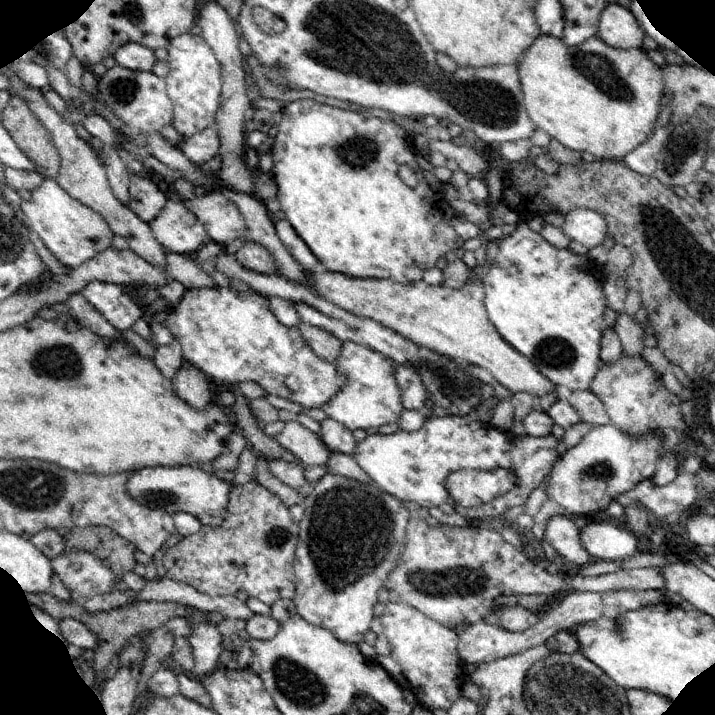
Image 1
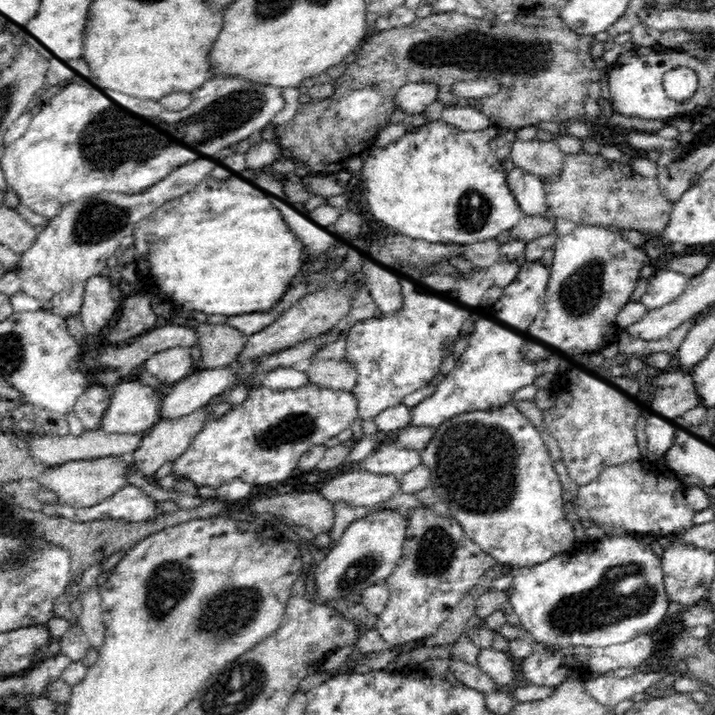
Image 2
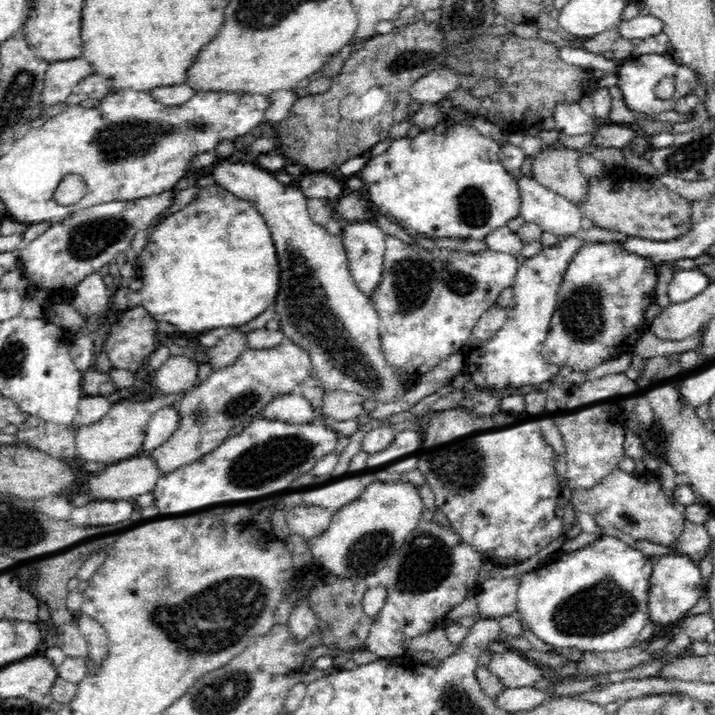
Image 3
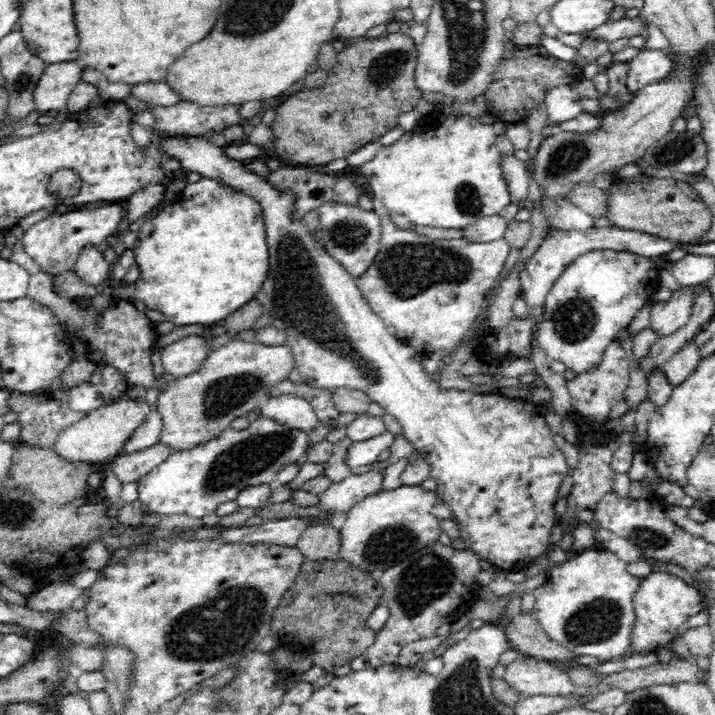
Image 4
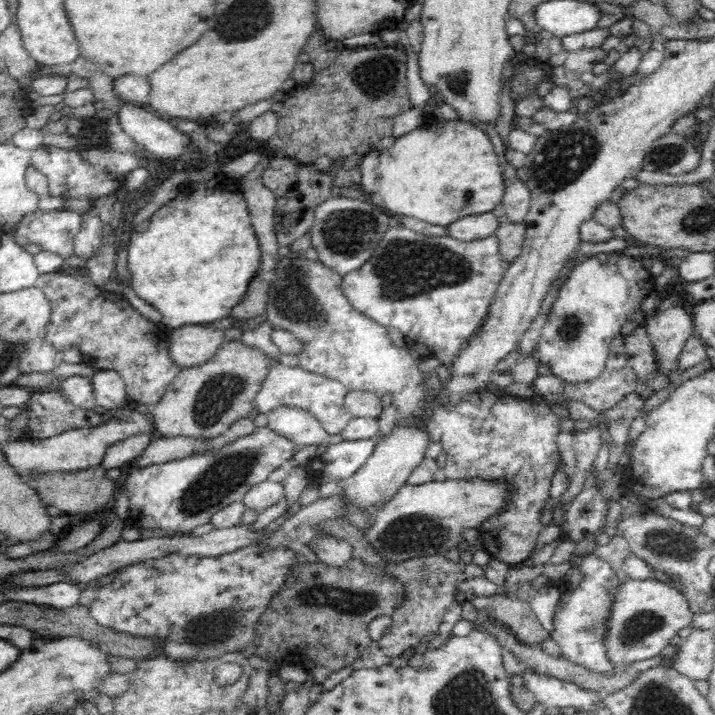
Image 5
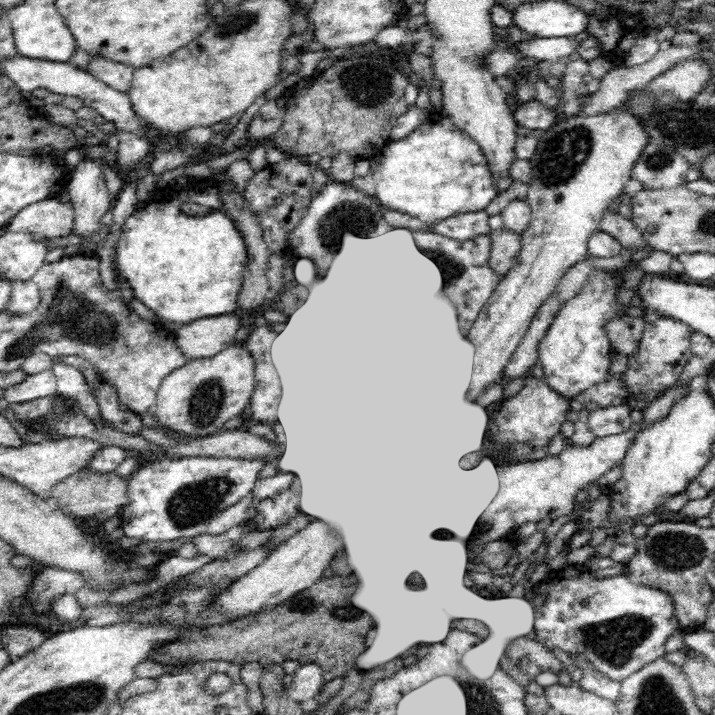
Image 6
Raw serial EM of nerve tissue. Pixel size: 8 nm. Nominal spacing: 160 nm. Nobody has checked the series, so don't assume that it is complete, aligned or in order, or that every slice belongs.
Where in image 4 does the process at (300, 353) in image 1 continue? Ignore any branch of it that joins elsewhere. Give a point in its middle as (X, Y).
(191, 483)

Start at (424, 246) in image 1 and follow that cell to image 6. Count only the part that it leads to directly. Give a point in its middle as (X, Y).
(186, 268)

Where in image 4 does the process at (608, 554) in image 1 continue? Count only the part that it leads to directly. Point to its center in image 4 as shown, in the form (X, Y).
(692, 270)

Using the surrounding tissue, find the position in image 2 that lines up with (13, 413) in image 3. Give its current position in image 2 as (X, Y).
(13, 404)

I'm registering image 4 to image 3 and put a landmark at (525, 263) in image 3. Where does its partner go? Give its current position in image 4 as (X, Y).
(523, 255)

